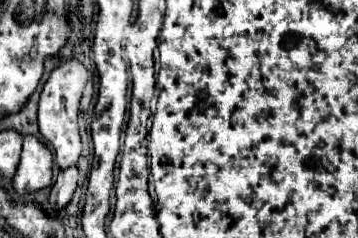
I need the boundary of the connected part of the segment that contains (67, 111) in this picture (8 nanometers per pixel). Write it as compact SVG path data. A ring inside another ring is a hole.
M67 60L57 70L51 72L49 82L45 84L41 98L39 98L39 132L43 140L53 148L59 170L67 170L75 166L81 156L77 114L79 114L79 100L81 100L85 82L87 82L87 70L83 68L83 64L77 60Z

